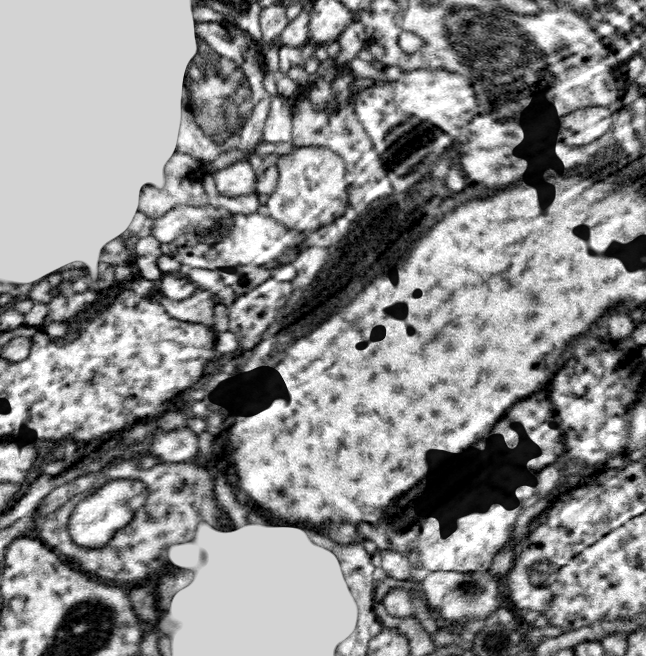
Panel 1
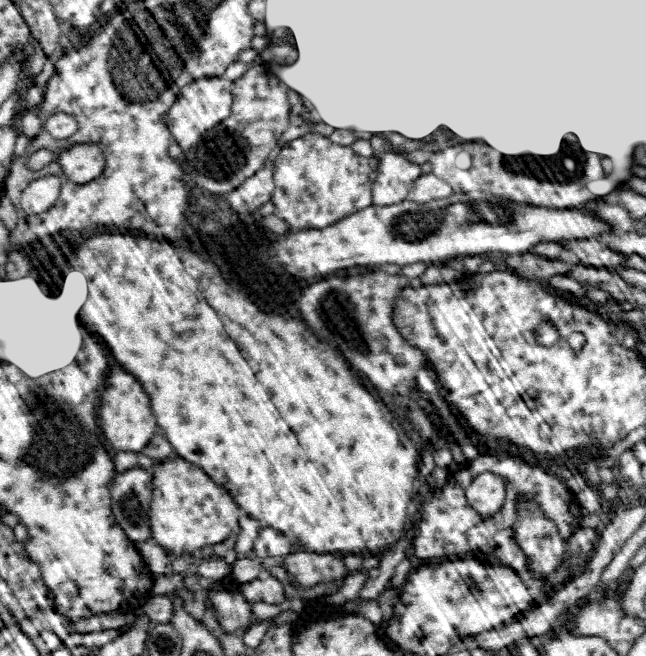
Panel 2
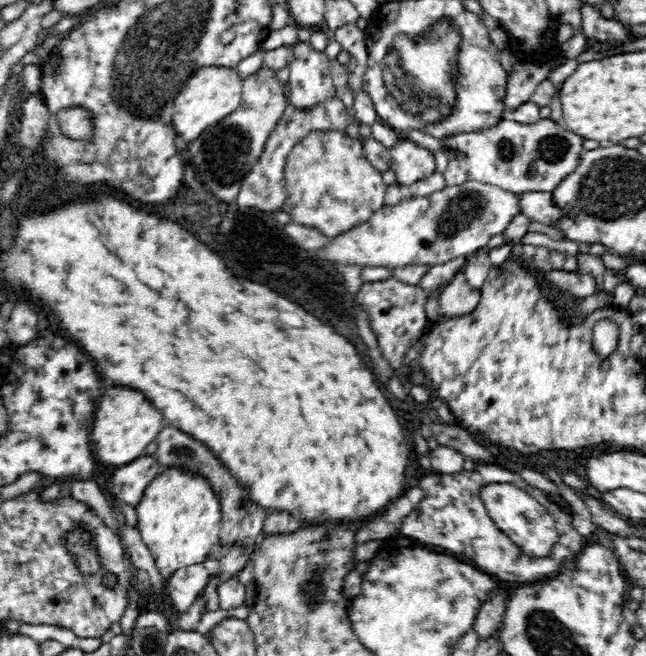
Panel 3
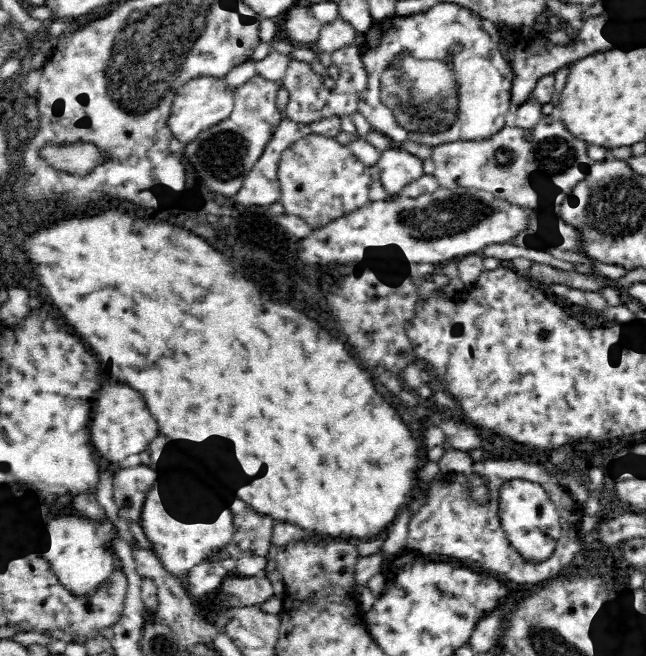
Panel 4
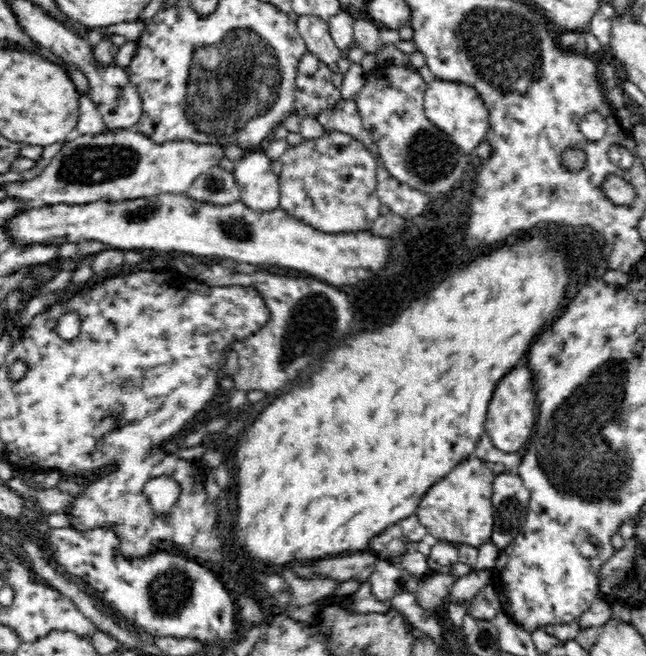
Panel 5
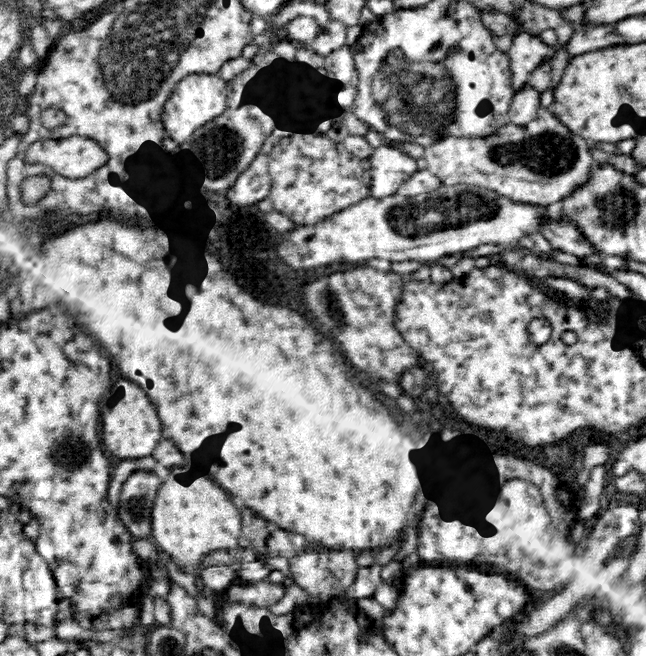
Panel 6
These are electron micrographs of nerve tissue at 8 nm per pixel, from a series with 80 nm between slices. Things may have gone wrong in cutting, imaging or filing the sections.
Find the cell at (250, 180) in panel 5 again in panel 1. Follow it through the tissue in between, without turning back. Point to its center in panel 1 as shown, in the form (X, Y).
(240, 177)

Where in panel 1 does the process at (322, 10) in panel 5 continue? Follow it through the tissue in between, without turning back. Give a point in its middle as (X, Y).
(273, 20)

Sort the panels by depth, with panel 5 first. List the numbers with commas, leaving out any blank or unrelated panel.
5, 2, 6, 4, 3, 1

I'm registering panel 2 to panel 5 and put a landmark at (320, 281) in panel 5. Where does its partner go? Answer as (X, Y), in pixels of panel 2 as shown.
(328, 277)

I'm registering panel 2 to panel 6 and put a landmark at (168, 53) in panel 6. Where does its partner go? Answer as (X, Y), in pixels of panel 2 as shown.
(174, 57)

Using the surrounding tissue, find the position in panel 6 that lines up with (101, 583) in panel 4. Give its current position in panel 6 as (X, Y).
(107, 587)

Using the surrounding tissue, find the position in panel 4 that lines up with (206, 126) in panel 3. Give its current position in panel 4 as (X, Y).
(200, 128)

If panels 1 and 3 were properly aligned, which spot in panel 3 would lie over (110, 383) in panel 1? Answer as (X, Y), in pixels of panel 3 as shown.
(510, 388)

